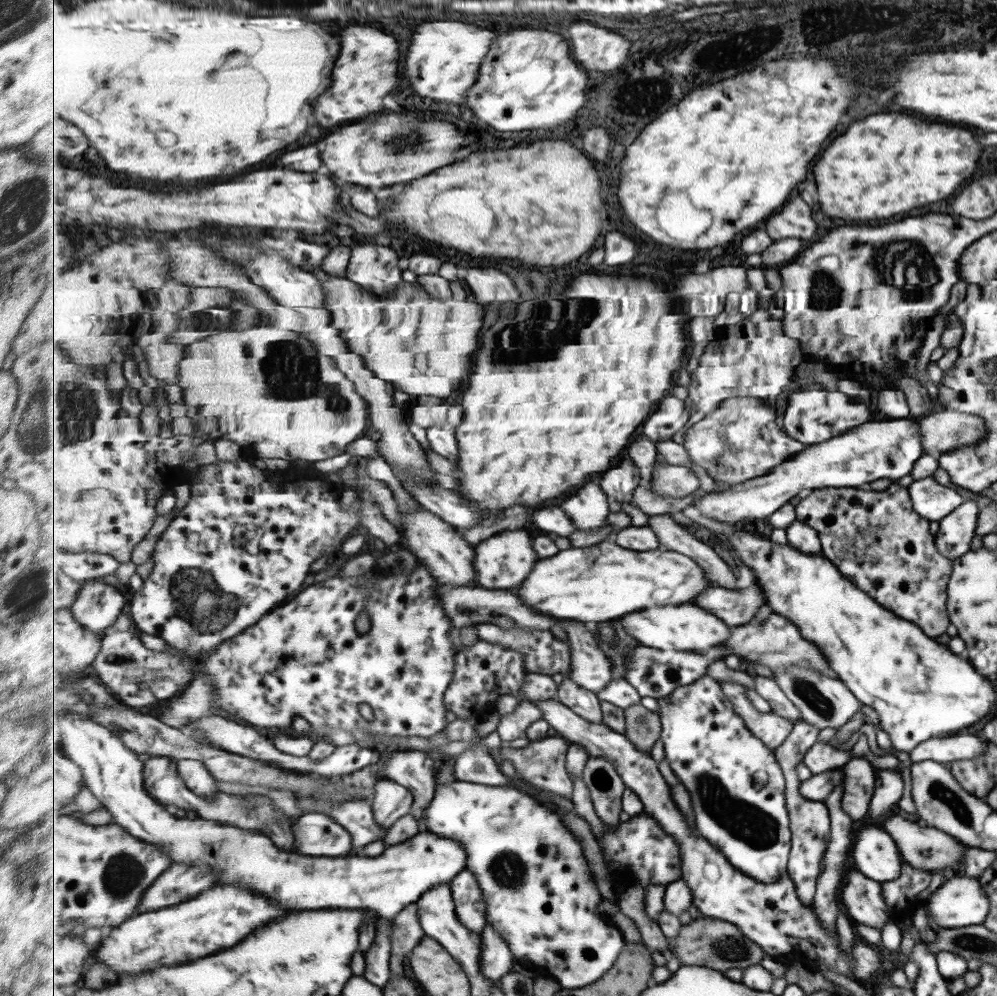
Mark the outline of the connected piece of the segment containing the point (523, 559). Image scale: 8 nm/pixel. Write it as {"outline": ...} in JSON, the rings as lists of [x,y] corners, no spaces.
{"outline":[[[525,530],[503,532],[499,536],[493,536],[483,544],[479,544],[477,550],[479,550],[477,554],[479,584],[485,588],[519,588],[539,562],[539,554],[533,548],[533,538]]]}

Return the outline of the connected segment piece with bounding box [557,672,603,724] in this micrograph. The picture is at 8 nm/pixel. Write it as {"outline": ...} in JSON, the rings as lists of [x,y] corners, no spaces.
{"outline":[[[570,672],[563,675],[557,698],[588,722],[603,724],[602,701],[597,693],[577,684],[569,676]]]}

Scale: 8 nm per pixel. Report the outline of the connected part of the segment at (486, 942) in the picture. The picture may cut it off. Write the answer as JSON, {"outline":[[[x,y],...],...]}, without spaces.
{"outline":[[[493,923],[485,925],[483,934],[483,956],[481,958],[481,971],[489,980],[500,980],[509,974],[515,965],[515,955],[511,953],[509,942]]]}

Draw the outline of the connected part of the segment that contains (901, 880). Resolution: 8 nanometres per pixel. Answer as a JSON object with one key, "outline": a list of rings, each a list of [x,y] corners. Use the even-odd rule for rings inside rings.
{"outline":[[[903,860],[902,862],[897,878],[879,882],[887,915],[894,924],[903,921],[905,917],[912,918],[913,909],[919,905],[916,896],[927,888],[930,880],[929,872],[921,868],[911,868]]]}

